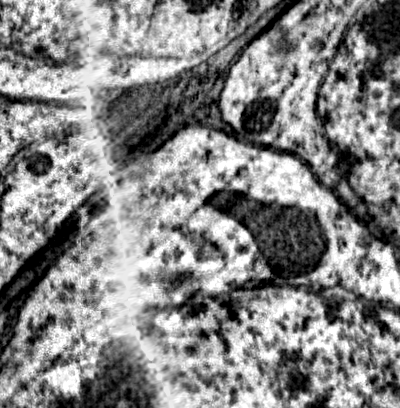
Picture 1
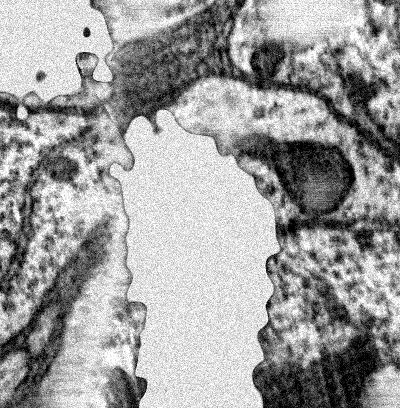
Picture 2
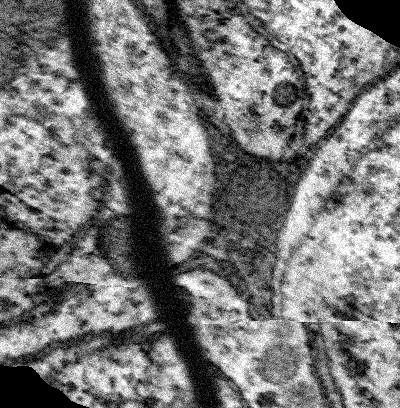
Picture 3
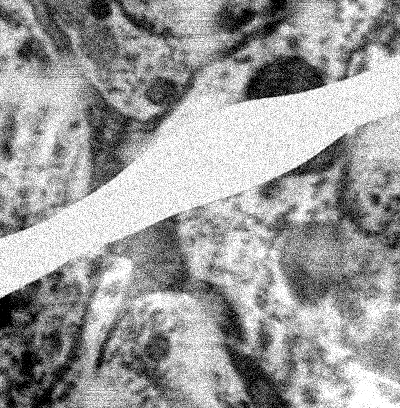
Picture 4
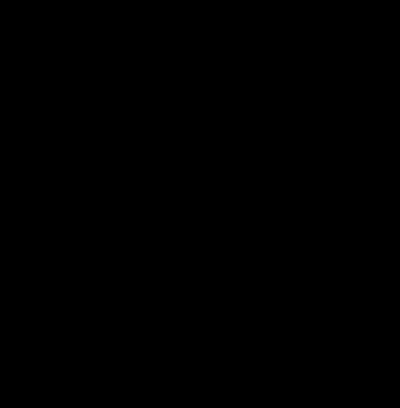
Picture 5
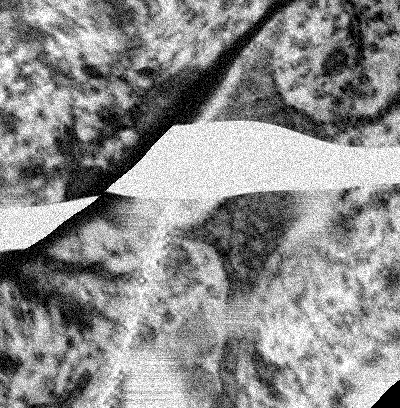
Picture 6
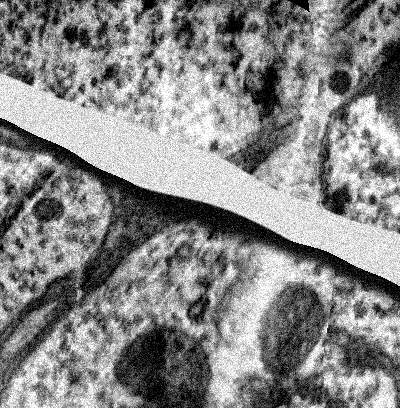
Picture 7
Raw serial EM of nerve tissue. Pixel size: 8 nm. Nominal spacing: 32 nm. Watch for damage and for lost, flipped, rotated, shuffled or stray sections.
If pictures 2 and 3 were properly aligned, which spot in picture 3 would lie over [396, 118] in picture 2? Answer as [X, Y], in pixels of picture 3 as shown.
[164, 353]

